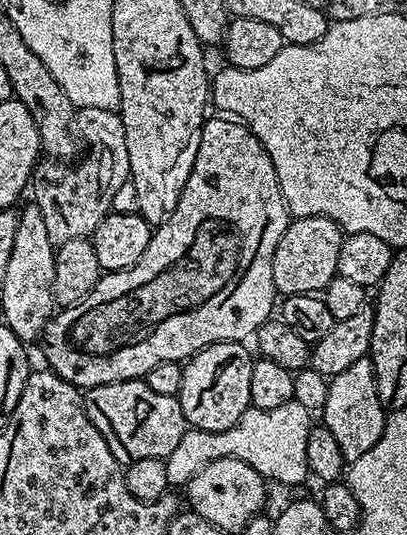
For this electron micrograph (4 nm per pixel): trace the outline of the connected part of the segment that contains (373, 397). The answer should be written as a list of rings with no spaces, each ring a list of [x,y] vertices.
[[[364,358],[354,362],[341,373],[330,377],[328,400],[323,406],[321,417],[322,427],[328,428],[337,446],[341,446],[344,461],[350,462],[361,458],[361,454],[377,446],[377,438],[381,438],[381,430],[385,430],[388,413],[377,394],[377,382],[371,359]]]

